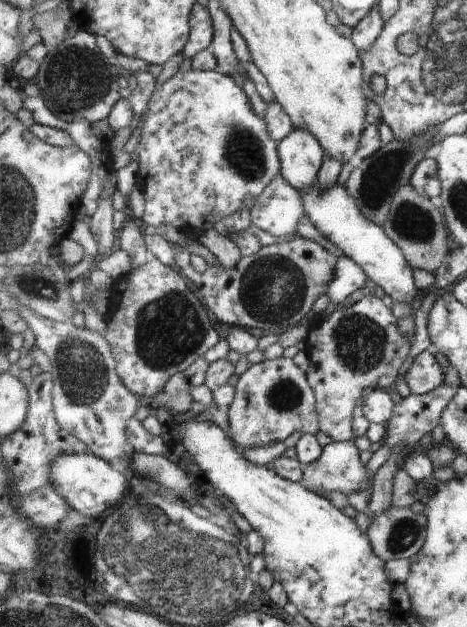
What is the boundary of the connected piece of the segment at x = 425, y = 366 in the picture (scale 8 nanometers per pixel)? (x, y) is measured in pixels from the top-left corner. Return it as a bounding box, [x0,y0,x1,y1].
[405,348,447,394]

